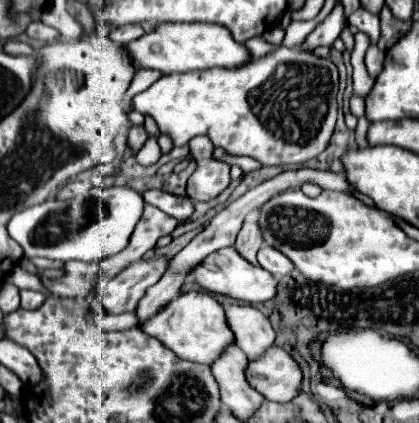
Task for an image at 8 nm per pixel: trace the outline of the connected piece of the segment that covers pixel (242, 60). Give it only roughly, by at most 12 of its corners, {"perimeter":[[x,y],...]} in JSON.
{"perimeter":[[159,24],[123,46],[161,74],[251,62],[221,24]]}

